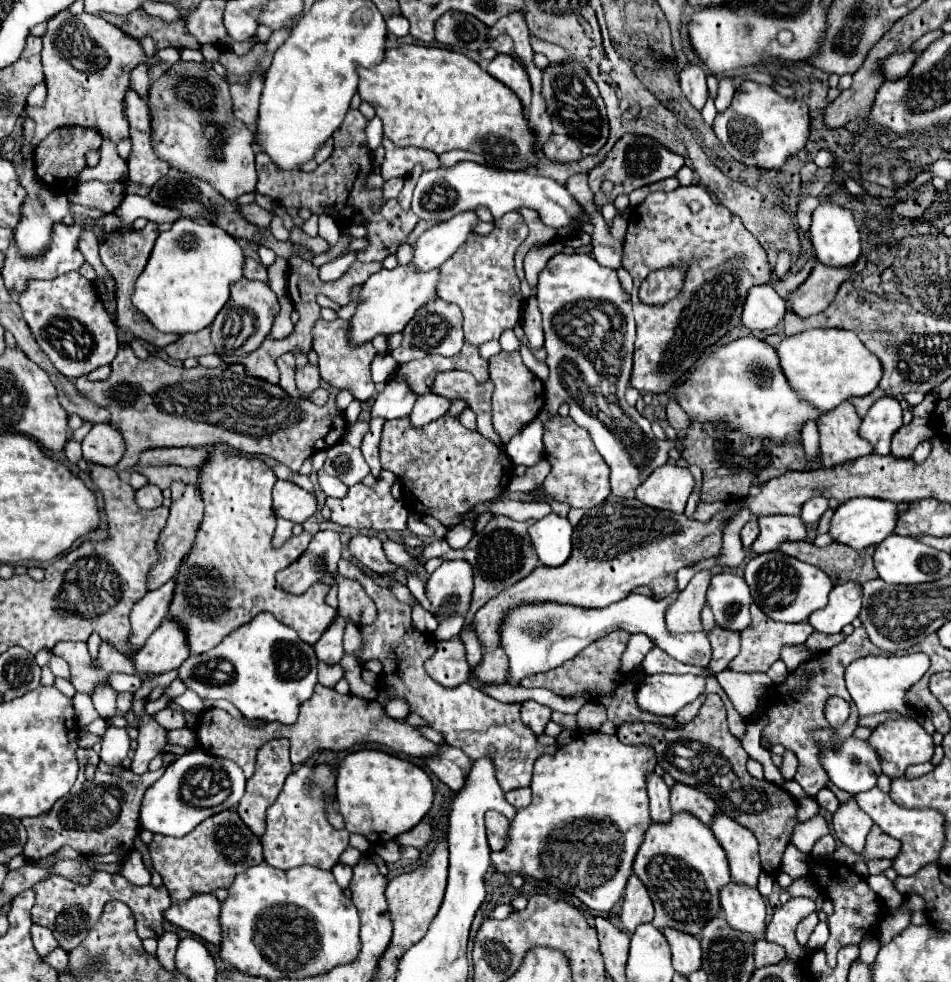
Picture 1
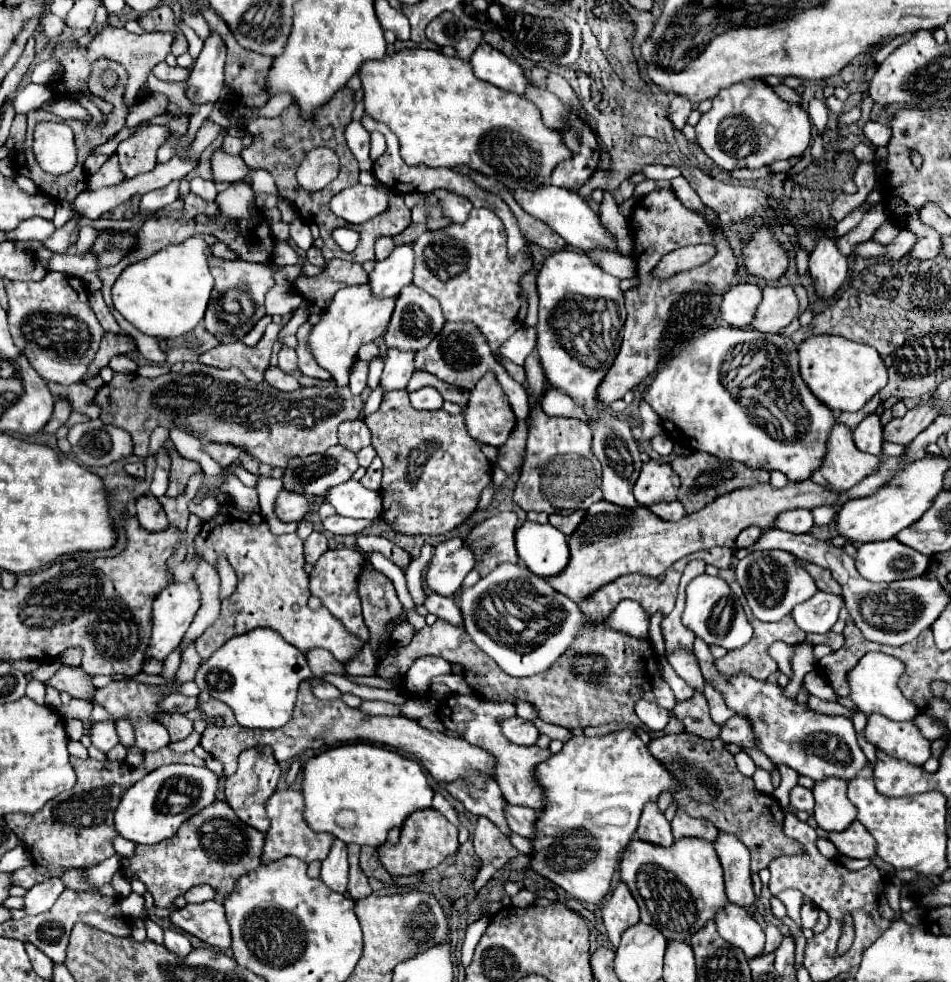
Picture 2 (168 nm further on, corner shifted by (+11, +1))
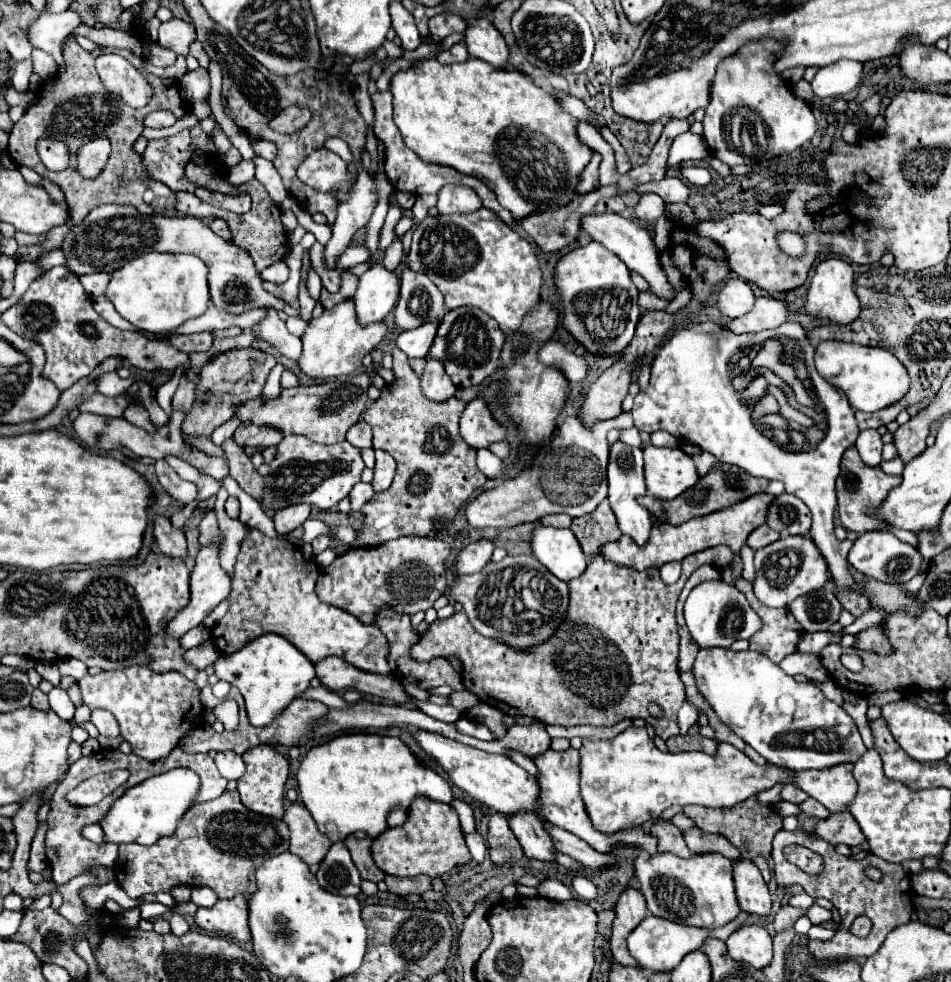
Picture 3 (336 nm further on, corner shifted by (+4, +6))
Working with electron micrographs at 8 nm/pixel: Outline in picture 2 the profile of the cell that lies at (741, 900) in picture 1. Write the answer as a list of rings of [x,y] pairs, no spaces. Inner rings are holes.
[[[727,903],[723,909],[715,915],[717,931],[719,935],[745,951],[747,957],[759,957],[765,945],[765,933],[761,925],[749,915],[747,909],[735,907],[733,903]]]

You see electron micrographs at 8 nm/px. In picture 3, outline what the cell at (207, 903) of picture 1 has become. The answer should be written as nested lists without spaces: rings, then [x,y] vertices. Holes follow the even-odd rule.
[[[236,896],[232,900],[218,900],[212,908],[198,908],[196,924],[216,936],[236,940],[240,944],[250,942],[248,926],[248,896]]]

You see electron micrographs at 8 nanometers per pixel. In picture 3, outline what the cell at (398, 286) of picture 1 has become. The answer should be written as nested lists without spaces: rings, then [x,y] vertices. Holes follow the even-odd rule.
[[[344,300],[330,310],[324,310],[320,318],[312,318],[302,336],[304,352],[298,358],[298,368],[312,378],[336,378],[360,372],[364,354],[372,352],[376,344],[384,338],[386,324],[376,322],[370,326],[360,326],[354,312],[354,302]]]

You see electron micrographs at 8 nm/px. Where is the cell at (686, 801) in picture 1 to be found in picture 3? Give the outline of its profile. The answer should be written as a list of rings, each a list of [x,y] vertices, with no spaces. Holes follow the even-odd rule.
[[[692,828],[692,830],[684,832],[684,838],[686,838],[686,844],[688,844],[688,848],[690,848],[692,854],[714,852],[714,854],[722,854],[722,856],[730,858],[732,862],[740,860],[738,850],[724,836],[720,836],[720,834],[704,834],[702,830]]]

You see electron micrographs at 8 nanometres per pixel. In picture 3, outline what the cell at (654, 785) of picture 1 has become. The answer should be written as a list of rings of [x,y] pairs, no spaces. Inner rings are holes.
[[[656,822],[650,826],[650,832],[658,838],[658,852],[672,852],[680,858],[690,858],[692,852],[688,850],[682,830],[668,822]]]

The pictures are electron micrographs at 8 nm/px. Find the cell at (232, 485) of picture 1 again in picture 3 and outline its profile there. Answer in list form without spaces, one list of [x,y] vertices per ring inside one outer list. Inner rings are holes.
[[[250,528],[246,540],[240,546],[240,554],[236,558],[234,572],[232,572],[232,592],[228,596],[230,608],[224,614],[224,618],[210,632],[212,642],[218,648],[218,652],[234,654],[240,650],[240,646],[246,646],[260,634],[272,632],[272,634],[280,634],[286,640],[290,640],[312,664],[316,664],[328,656],[338,656],[338,658],[346,660],[348,664],[356,666],[358,670],[372,672],[372,674],[392,674],[392,670],[388,666],[386,636],[378,630],[378,626],[362,624],[358,618],[350,616],[348,612],[344,612],[336,606],[324,604],[316,596],[316,590],[314,590],[318,576],[320,576],[320,566],[316,562],[306,562],[298,546],[294,546],[292,542],[288,542],[284,538],[272,540],[272,538],[264,536],[262,532]]]

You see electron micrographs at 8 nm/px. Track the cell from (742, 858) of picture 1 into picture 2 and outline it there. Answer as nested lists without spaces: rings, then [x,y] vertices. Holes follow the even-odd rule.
[[[719,833],[713,845],[725,871],[727,899],[741,907],[749,907],[755,901],[755,893],[751,887],[747,847],[743,847],[743,843],[735,839],[735,835],[725,835],[725,833]]]

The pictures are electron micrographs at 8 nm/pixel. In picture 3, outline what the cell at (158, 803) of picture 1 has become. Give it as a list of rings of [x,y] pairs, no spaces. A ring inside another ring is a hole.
[[[178,768],[170,770],[158,776],[152,776],[150,780],[144,780],[142,784],[128,788],[118,800],[112,802],[108,814],[98,822],[104,830],[104,840],[110,844],[144,844],[150,846],[162,836],[170,836],[176,830],[176,824],[184,816],[184,812],[192,806],[192,800],[196,798],[200,788],[200,778],[188,770]]]

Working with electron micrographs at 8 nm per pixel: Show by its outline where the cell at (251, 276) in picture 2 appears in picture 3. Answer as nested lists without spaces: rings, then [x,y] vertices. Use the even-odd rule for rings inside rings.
[[[104,204],[94,208],[80,224],[72,226],[64,236],[60,250],[66,256],[66,266],[72,274],[84,276],[94,272],[112,274],[132,258],[146,252],[186,252],[196,254],[208,266],[210,298],[216,308],[228,312],[246,310],[246,294],[268,294],[262,288],[262,278],[254,268],[246,250],[216,236],[202,220],[194,216],[146,216],[134,206]]]

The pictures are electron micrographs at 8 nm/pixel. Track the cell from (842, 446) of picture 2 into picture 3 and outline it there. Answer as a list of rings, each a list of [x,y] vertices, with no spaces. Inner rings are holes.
[[[854,448],[846,450],[846,454],[844,454],[844,458],[842,458],[842,466],[840,466],[840,476],[838,476],[838,480],[836,480],[838,512],[840,512],[842,526],[844,526],[846,530],[852,530],[852,532],[858,532],[858,534],[886,528],[886,522],[878,522],[878,520],[872,516],[872,512],[880,506],[882,498],[886,498],[886,494],[888,494],[894,486],[898,486],[898,482],[902,482],[902,478],[898,478],[898,476],[888,476],[888,474],[884,474],[880,468],[868,468],[868,466],[864,466]]]

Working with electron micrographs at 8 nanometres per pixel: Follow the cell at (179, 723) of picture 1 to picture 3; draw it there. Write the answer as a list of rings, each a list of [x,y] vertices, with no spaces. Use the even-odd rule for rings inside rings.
[[[230,698],[228,700],[222,700],[214,708],[214,714],[224,724],[226,730],[236,730],[236,726],[238,726],[238,704],[236,702],[232,702]]]

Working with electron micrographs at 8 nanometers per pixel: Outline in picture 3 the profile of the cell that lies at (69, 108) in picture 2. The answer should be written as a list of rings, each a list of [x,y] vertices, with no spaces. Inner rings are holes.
[[[10,87],[5,91],[5,99],[10,107],[21,106],[24,109],[28,109],[36,102],[36,93],[18,93],[13,87]]]

